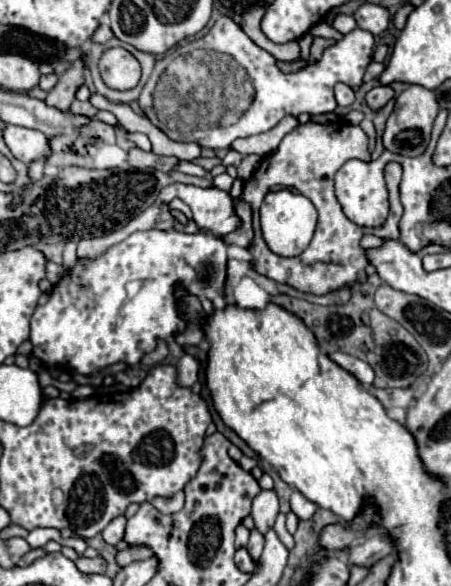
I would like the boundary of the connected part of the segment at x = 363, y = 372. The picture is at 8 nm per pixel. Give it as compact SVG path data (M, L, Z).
M333 352L333 354L329 354L329 358L335 364L339 364L343 370L347 370L349 374L353 374L363 386L369 388L373 384L375 374L373 374L373 370L371 370L371 366L367 362L363 362L359 358L353 358L353 356L345 354L345 352Z

